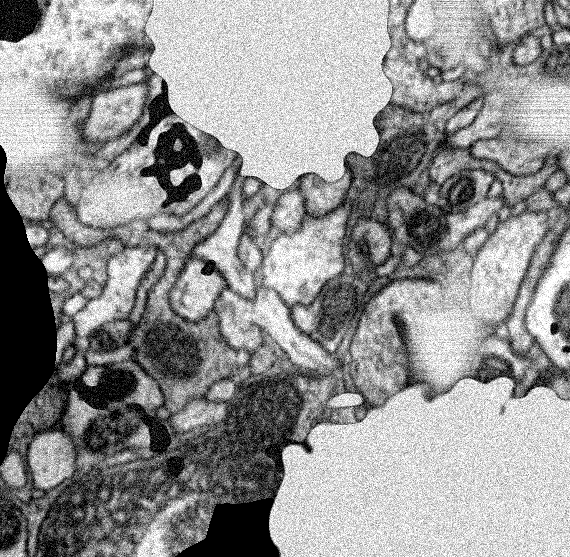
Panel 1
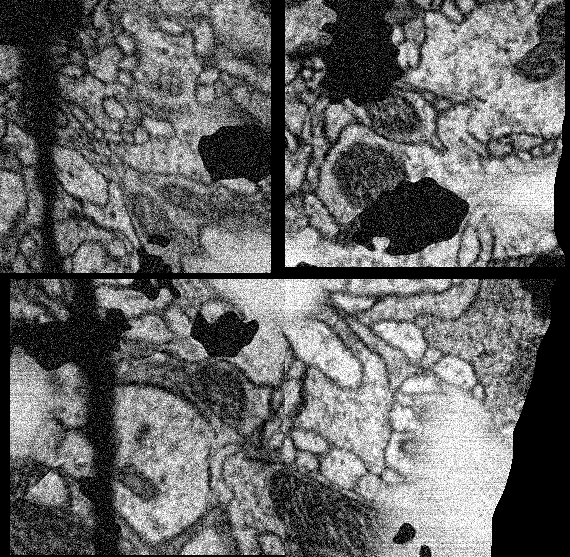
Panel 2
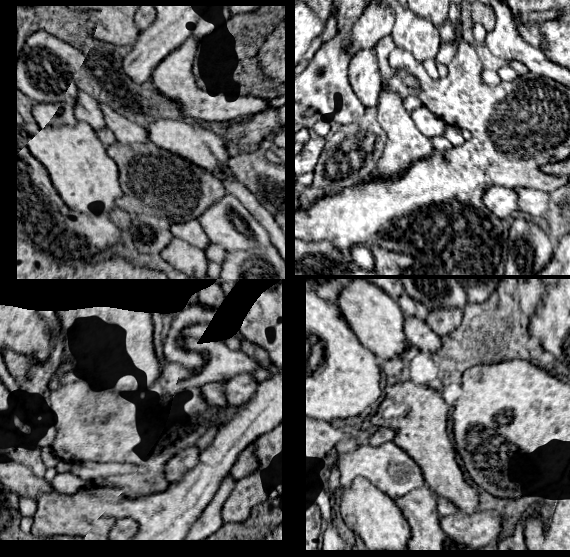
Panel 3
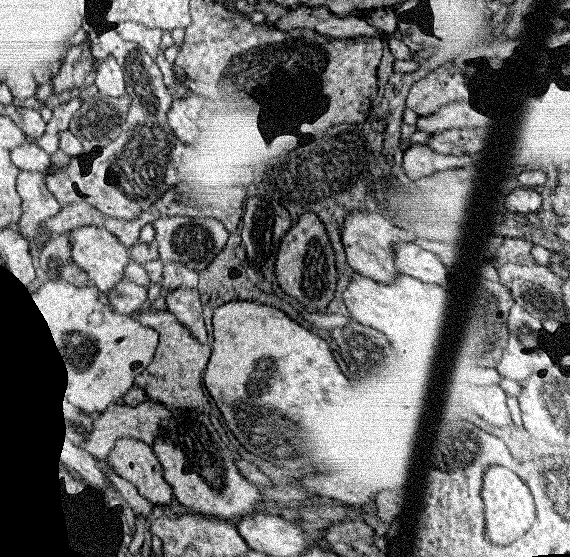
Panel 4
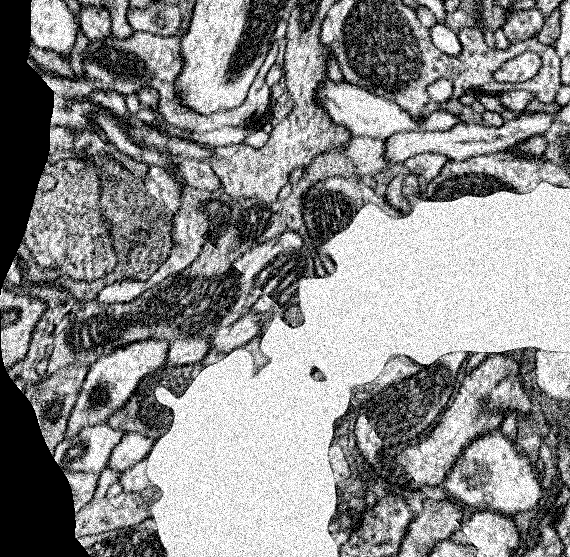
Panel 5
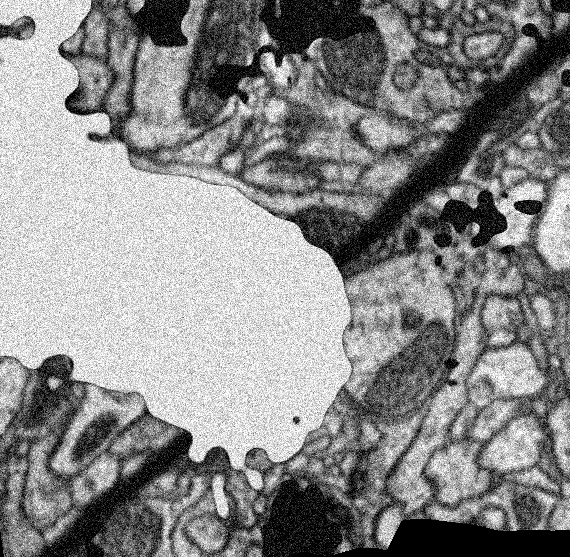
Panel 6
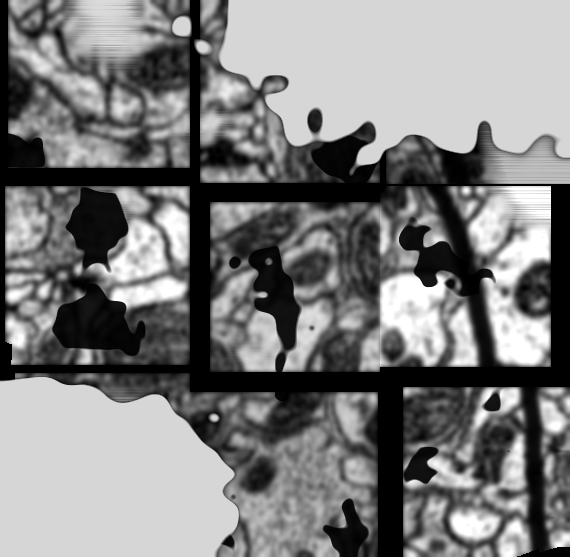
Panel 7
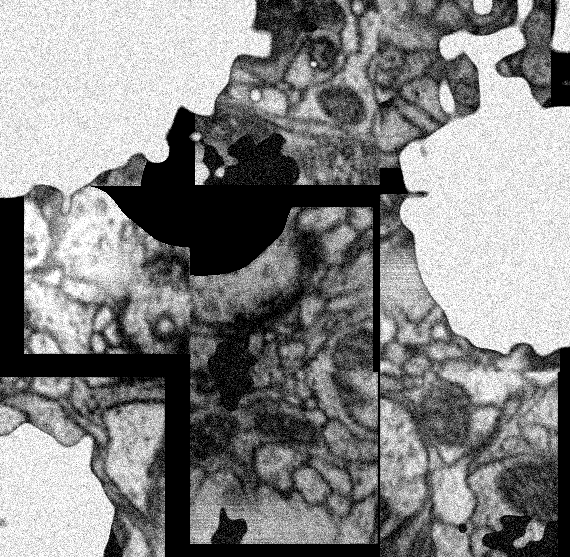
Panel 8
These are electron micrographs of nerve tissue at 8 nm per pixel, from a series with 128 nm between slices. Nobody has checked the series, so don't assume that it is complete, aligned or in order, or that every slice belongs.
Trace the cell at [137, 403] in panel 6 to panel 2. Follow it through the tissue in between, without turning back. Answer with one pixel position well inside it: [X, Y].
[314, 344]

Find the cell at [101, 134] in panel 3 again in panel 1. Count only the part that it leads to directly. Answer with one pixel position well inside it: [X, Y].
[250, 255]

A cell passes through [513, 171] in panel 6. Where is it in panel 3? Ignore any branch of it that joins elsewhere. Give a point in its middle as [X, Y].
[420, 338]

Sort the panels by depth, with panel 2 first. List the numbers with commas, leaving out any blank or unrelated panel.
2, 1, 8, 4, 7, 3, 5, 6

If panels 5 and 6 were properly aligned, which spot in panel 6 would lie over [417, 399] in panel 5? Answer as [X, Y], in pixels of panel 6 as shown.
[423, 373]

